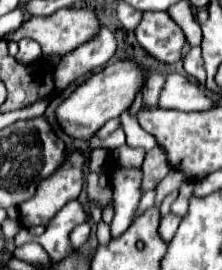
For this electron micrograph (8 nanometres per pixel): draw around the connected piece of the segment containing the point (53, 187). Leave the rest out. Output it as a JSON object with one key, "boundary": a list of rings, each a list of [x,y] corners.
{"boundary":[[[72,153],[66,157],[62,171],[44,179],[32,199],[20,205],[22,227],[48,225],[50,219],[72,199],[78,199],[84,185],[84,155]]]}

